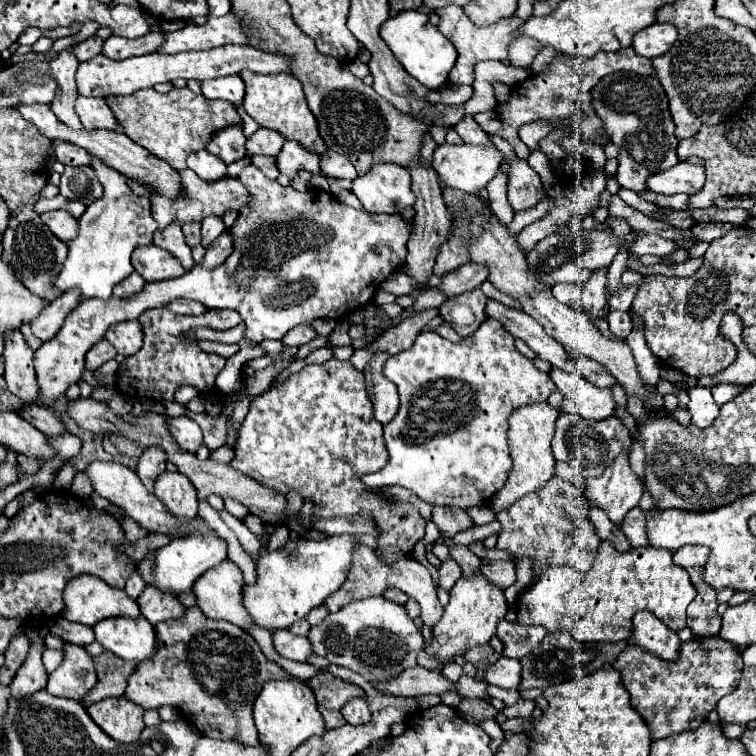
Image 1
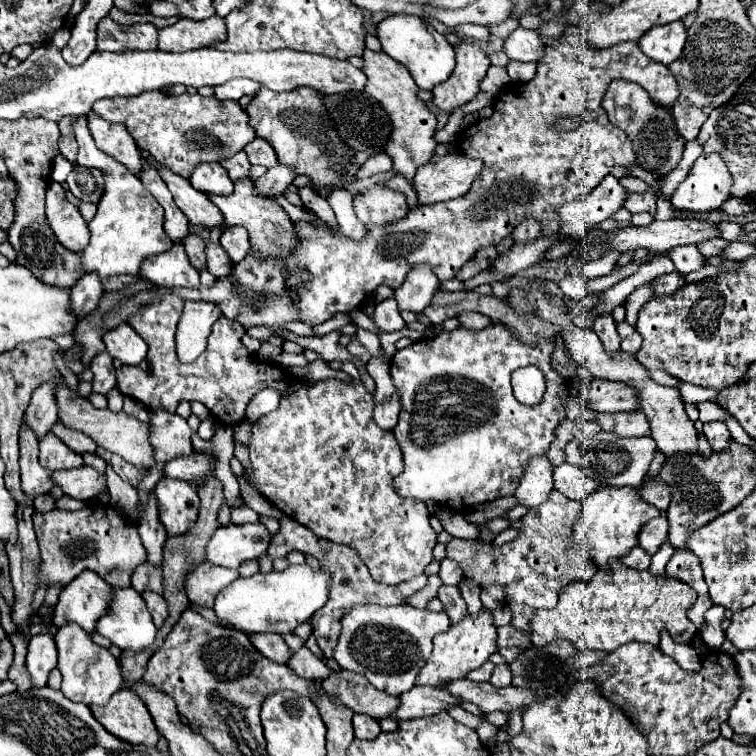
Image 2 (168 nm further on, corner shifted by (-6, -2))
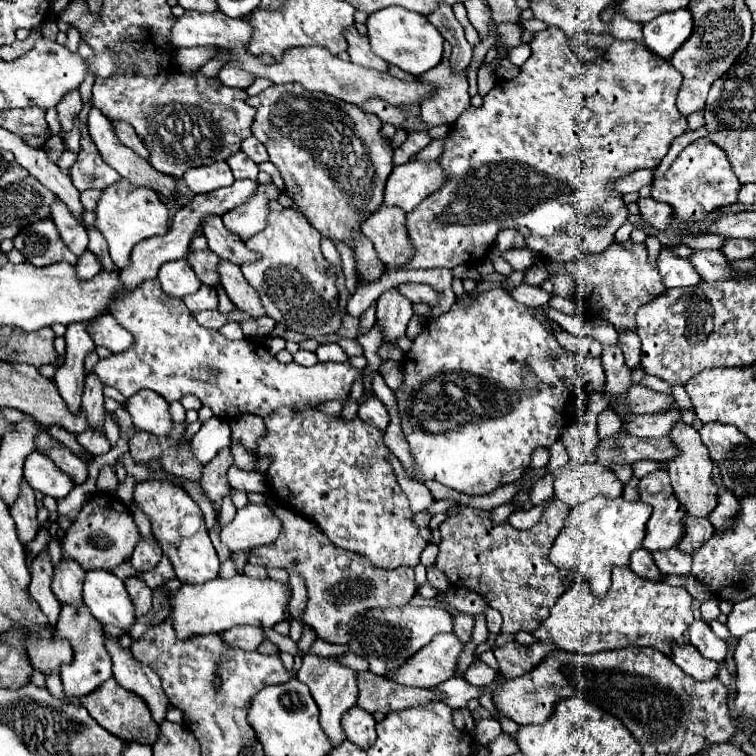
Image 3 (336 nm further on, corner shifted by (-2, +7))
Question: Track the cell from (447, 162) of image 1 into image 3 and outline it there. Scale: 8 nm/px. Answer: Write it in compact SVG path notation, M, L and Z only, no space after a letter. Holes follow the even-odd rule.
M409 161L397 165L387 179L385 205L413 211L423 199L445 185L445 169L437 161Z

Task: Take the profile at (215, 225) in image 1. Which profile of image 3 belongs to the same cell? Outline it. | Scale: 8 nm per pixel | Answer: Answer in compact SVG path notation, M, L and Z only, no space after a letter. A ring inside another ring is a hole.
M221 259L217 265L217 273L221 277L221 285L227 291L229 299L235 303L235 307L251 313L253 317L263 317L263 305L253 287L247 283L247 279L241 275L241 267L237 263L229 263L227 259Z

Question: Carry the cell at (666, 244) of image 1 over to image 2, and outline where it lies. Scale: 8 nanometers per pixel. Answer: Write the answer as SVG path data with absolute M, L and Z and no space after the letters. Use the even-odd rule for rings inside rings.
M697 246L673 248L673 250L669 252L669 256L671 256L671 260L675 262L675 268L677 268L683 276L687 276L687 274L699 270L699 268L705 266L705 262L707 262L707 258L697 250Z

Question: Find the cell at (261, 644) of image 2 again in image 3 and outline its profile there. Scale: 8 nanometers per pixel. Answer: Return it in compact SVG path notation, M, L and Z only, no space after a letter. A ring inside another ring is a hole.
M233 627L229 631L223 633L223 639L233 645L233 647L239 647L239 649L245 649L245 651L253 651L257 649L267 637L263 633L261 627Z

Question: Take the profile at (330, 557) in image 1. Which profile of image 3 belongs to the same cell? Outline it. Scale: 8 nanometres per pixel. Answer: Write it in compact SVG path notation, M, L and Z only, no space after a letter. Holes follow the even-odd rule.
M235 575L231 579L213 579L203 585L183 585L179 591L171 593L171 619L179 639L189 635L207 635L221 633L235 625L255 625L255 627L273 627L285 621L287 605L291 601L291 587L287 583L267 579L253 579L247 575Z

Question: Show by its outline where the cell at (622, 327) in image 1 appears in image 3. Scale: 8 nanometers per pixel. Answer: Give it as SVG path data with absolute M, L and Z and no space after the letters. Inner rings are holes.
M619 331L619 347L623 349L627 367L639 367L641 361L641 343L635 331Z

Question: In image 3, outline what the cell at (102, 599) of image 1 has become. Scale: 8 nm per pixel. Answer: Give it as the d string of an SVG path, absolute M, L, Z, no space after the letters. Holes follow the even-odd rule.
M63 559L55 567L55 577L53 577L51 587L53 587L55 597L63 605L73 605L79 609L83 605L83 597L81 597L83 581L85 581L85 569L77 561Z

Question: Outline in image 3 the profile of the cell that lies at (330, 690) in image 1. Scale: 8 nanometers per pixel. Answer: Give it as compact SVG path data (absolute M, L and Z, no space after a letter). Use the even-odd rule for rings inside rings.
M357 671L357 687L359 687L357 705L369 713L375 711L391 713L441 699L439 691L405 687L387 677L377 677L371 671Z

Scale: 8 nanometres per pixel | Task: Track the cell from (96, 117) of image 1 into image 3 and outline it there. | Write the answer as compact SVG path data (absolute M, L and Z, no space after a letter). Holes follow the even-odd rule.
M91 107L87 123L89 123L89 133L93 141L101 151L101 157L115 171L119 171L121 177L129 179L135 187L149 187L165 197L175 195L175 181L169 175L155 171L149 163L145 163L145 159L129 151L129 147L125 147L121 139L117 139L117 133L111 127L111 121L99 109Z

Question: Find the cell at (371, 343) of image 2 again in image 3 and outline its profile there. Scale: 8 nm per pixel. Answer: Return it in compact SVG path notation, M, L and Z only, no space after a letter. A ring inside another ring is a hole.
M383 361L383 363L379 365L379 373L383 375L385 383L387 383L391 389L395 389L395 387L401 385L401 379L403 379L403 369L401 369L401 365L387 365L387 361Z

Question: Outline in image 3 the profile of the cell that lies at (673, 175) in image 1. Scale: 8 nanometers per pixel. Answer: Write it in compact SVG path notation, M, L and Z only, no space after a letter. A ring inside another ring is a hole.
M703 137L687 145L679 153L675 163L669 167L669 171L661 179L653 181L651 197L671 205L673 211L683 221L697 221L717 207L733 205L737 201L739 189L741 189L741 183L737 181L725 151L721 151L717 145L713 145L709 139Z

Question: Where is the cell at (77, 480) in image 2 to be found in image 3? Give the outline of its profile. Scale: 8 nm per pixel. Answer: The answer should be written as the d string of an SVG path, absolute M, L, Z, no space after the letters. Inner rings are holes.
M33 451L25 459L25 479L33 489L51 495L55 499L67 497L67 493L75 487L73 479L69 479L65 471L61 473L61 469L57 469L57 465L39 451Z

